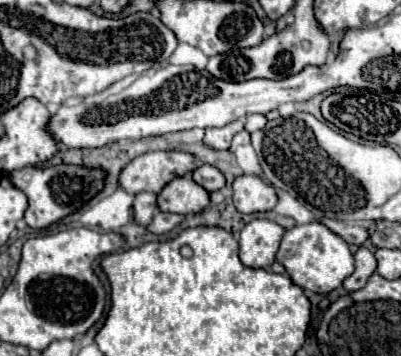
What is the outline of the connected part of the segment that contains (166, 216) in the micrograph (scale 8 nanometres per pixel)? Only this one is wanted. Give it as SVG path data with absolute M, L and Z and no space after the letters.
M158 211L154 215L154 221L146 227L150 233L156 233L156 235L162 235L162 233L168 233L170 229L174 229L178 223L182 221L182 215L176 215L176 213L164 213L164 211Z

